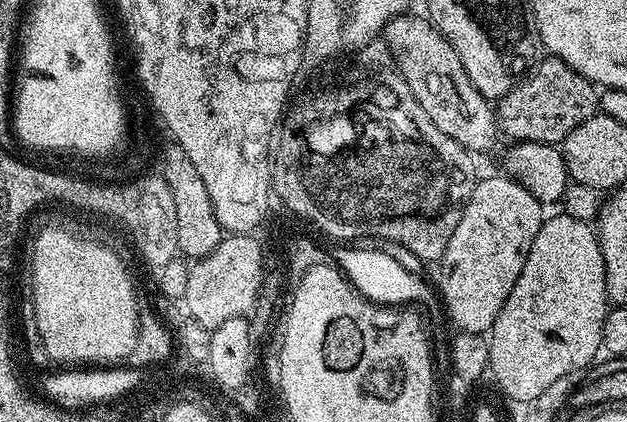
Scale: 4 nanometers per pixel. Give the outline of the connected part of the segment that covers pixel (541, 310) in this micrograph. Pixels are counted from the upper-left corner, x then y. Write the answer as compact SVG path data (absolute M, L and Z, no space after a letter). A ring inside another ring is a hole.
M557 214L544 221L539 230L539 234L535 234L535 242L531 242L531 250L527 250L527 258L523 262L523 270L519 274L519 278L515 278L515 286L511 286L511 294L507 294L507 302L503 302L503 310L499 310L499 318L495 318L495 322L489 328L487 339L489 342L489 366L488 371L493 372L493 376L497 379L497 388L503 395L510 395L519 398L522 402L537 398L539 394L546 390L547 386L557 385L559 378L563 375L572 377L577 374L580 368L585 368L593 359L596 358L597 352L602 351L601 335L603 334L603 322L605 315L609 313L611 301L607 294L607 282L605 281L605 263L603 262L603 250L601 244L597 240L597 234L594 225L587 220L580 220L564 214Z

